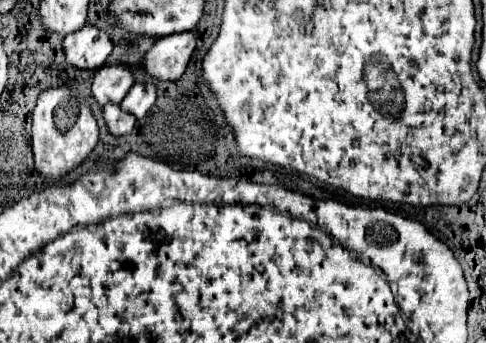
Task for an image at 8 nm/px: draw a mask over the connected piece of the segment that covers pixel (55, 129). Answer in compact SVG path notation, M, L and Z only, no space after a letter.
M70 86L48 88L40 92L32 110L32 150L36 170L48 178L58 178L86 160L98 142L98 124L86 100L74 96Z

